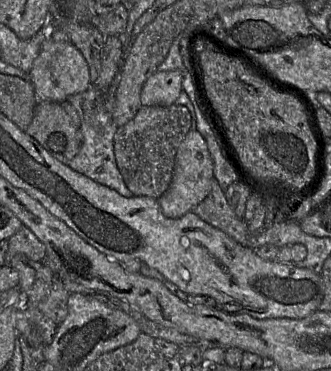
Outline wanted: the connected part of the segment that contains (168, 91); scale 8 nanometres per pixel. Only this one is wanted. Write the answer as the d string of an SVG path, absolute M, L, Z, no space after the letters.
M179 70L157 71L143 85L142 106L170 106L182 92L183 74Z

